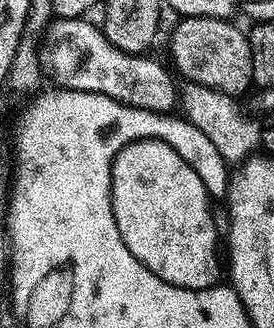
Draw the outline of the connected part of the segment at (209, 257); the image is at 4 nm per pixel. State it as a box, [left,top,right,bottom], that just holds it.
[112,139,220,291]

